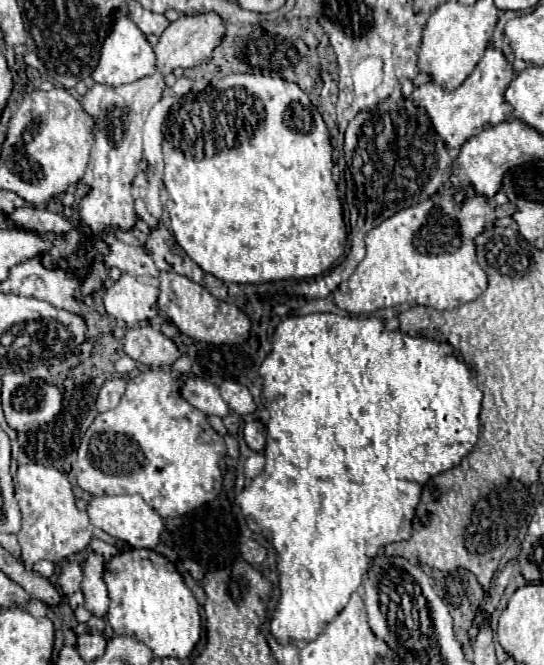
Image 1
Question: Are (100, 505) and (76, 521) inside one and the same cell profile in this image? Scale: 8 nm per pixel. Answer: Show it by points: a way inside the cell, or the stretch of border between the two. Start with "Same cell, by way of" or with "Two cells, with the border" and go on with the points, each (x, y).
Two cells, with the border (86, 511), (94, 527), (101, 529), (103, 532), (109, 534), (109, 536), (113, 536), (113, 538), (118, 538), (119, 540), (129, 543), (132, 547)

